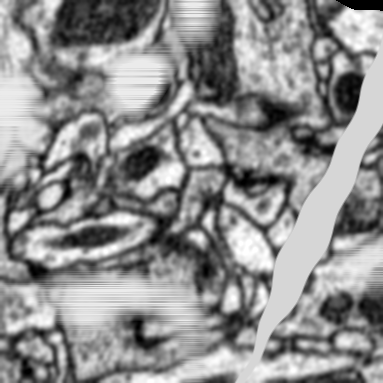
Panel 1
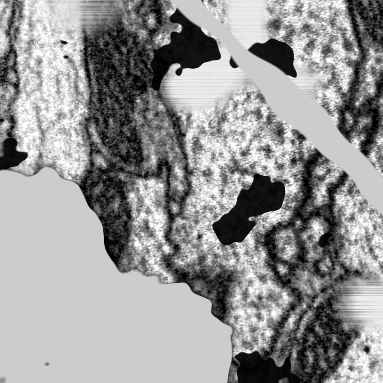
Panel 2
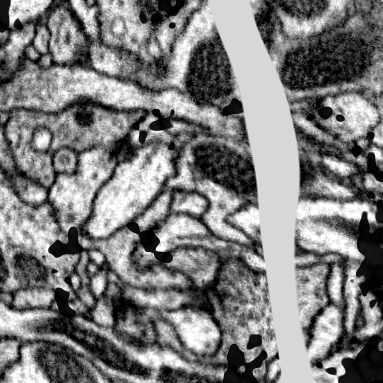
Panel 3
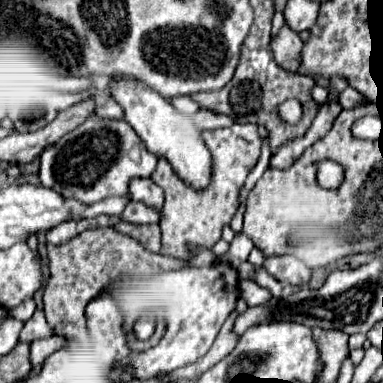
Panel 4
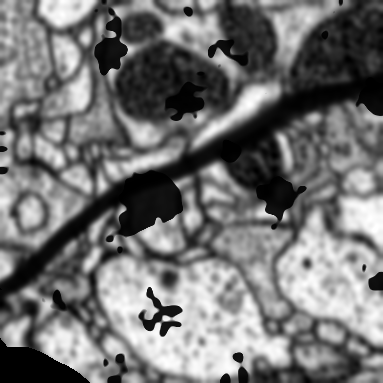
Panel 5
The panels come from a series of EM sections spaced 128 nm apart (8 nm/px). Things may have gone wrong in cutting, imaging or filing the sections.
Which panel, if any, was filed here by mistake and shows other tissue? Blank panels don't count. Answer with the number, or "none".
2

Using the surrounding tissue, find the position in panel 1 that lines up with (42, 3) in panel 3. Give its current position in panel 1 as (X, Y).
(321, 24)

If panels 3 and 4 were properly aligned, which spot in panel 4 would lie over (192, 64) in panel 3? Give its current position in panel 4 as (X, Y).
(135, 45)

